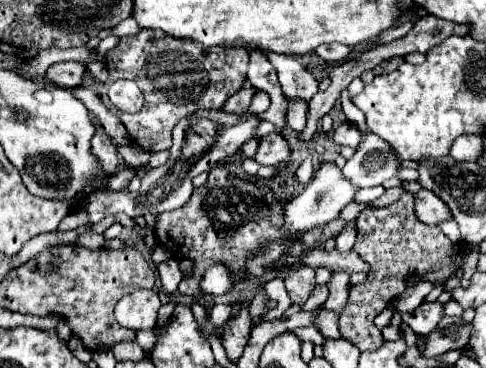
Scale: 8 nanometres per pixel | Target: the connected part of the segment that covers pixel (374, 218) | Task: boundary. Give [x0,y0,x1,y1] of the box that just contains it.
[339,193,463,351]

